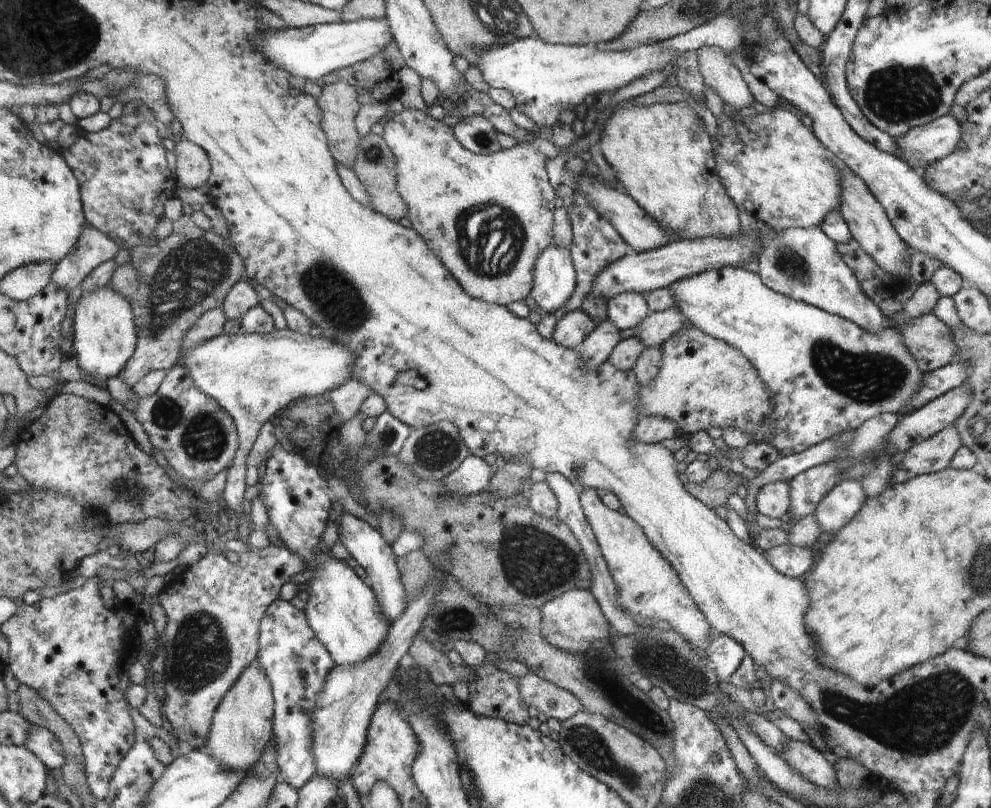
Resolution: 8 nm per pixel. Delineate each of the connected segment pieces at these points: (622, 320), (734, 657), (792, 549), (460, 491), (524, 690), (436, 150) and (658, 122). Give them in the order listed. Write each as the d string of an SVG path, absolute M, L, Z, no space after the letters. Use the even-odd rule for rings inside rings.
M624 292L608 300L609 319L620 330L638 326L650 313L646 295L638 292Z
M715 633L709 642L706 658L713 664L717 678L722 684L729 683L730 676L740 666L746 651L729 635Z
M783 544L767 550L766 557L778 572L798 579L807 576L815 565L810 546Z
M469 454L456 470L442 479L442 484L446 484L448 494L470 496L487 491L494 472L496 467L488 466L483 458Z
M534 673L520 677L521 696L530 706L537 708L542 719L566 720L577 712L584 712L584 706L574 694L544 680Z
M408 110L396 114L385 122L384 133L382 137L388 142L393 149L394 156L397 159L397 188L401 196L405 199L405 203L409 205L409 214L407 215L412 222L412 228L415 229L426 241L433 252L437 255L438 260L442 261L447 269L456 277L458 284L465 289L470 296L475 299L485 300L486 302L508 306L516 301L524 301L528 294L532 294L533 280L535 279L535 270L537 260L542 252L548 248L550 244L550 228L552 228L552 212L554 212L554 202L556 202L556 194L552 190L552 186L548 184L548 176L546 176L546 166L544 162L548 158L556 158L560 150L556 150L557 145L553 141L542 138L534 138L532 141L524 141L518 143L512 148L502 149L500 152L493 152L489 155L481 155L470 152L456 137L456 133L450 125L444 124L443 120L432 118L429 113L421 110Z
M630 102L618 104L602 128L599 143L604 158L615 171L622 191L629 193L657 220L672 241L682 238L738 238L742 234L736 202L729 195L720 172L716 172L710 136L701 117L689 103L654 103L648 107L635 106Z

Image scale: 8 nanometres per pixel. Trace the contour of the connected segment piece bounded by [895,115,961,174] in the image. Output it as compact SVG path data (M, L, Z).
M946 115L913 128L895 141L902 150L901 158L922 174L928 165L956 151L960 140L961 123L953 116Z

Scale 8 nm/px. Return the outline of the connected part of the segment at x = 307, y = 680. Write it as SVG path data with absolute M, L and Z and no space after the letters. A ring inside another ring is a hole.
M283 599L274 602L261 620L259 646L256 664L269 676L273 699L276 701L273 738L277 745L277 763L280 765L277 782L285 781L300 790L317 774L318 764L313 749L313 717L318 698L326 687L336 662L310 626L305 612Z

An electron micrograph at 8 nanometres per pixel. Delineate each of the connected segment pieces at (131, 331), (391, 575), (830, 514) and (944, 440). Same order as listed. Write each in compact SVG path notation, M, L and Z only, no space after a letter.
M111 285L94 292L84 292L78 300L75 315L75 349L83 373L89 372L103 383L114 376L120 376L136 354L139 339L137 316L132 301Z
M343 511L340 514L340 530L338 530L338 539L352 558L366 571L367 582L370 588L374 588L378 601L381 602L382 609L385 610L386 616L392 622L400 616L400 613L408 606L406 600L405 587L401 581L401 573L398 572L397 556L393 548L385 541L381 533L366 523L364 520Z
M843 479L821 500L813 514L822 531L837 533L856 518L866 502L868 496L861 481Z
M948 425L940 432L920 442L920 444L915 444L912 448L909 448L897 459L897 465L908 472L910 479L918 475L936 474L949 467L954 454L962 445L960 435L956 432L956 427Z

